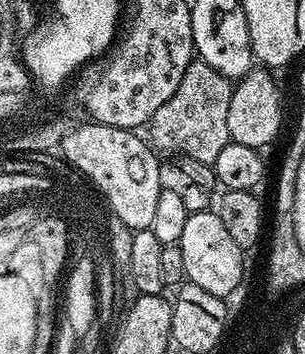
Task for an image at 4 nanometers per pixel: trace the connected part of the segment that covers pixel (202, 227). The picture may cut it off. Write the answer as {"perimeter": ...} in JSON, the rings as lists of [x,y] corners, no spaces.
{"perimeter":[[[216,212],[188,214],[179,247],[182,251],[182,260],[186,262],[187,280],[202,287],[202,291],[210,291],[210,295],[226,298],[234,287],[245,284],[245,250],[240,249],[238,243],[234,243],[234,239],[226,232],[226,226],[222,224],[222,219]]]}

